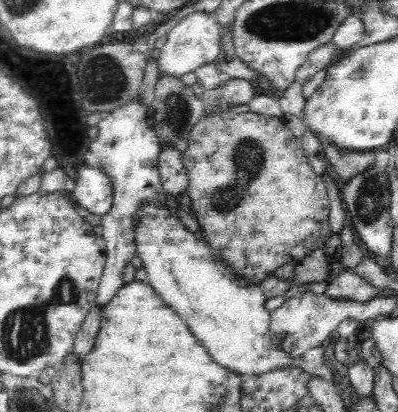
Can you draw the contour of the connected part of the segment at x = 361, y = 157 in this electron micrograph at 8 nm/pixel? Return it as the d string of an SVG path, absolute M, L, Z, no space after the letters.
M322 146L321 151L324 151L324 157L332 165L332 169L338 173L340 185L358 177L376 165L374 152L340 151L332 146Z

